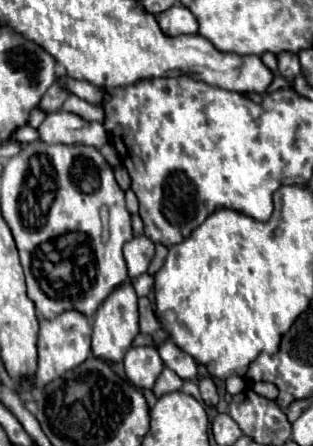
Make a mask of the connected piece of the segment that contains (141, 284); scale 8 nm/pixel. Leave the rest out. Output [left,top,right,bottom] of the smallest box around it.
[134,274,154,296]

